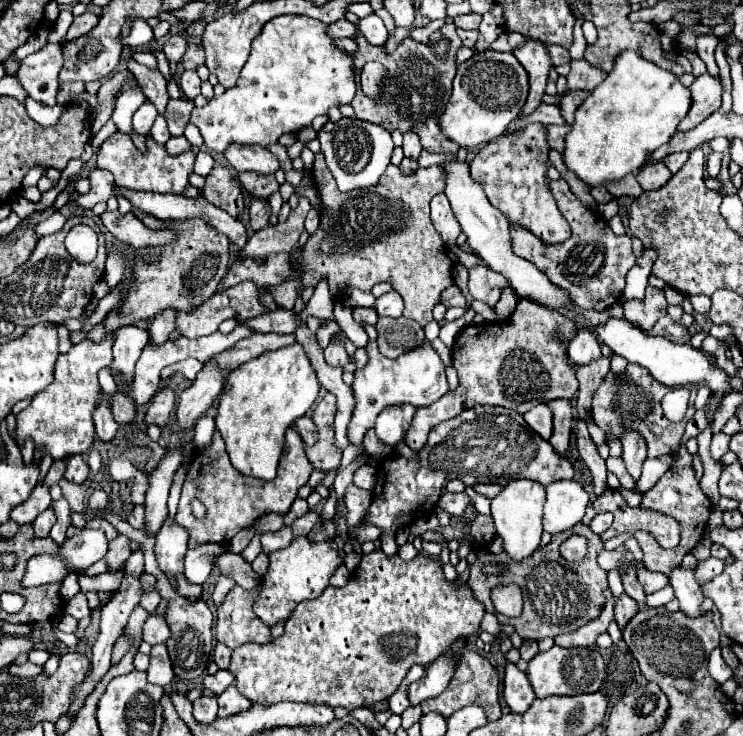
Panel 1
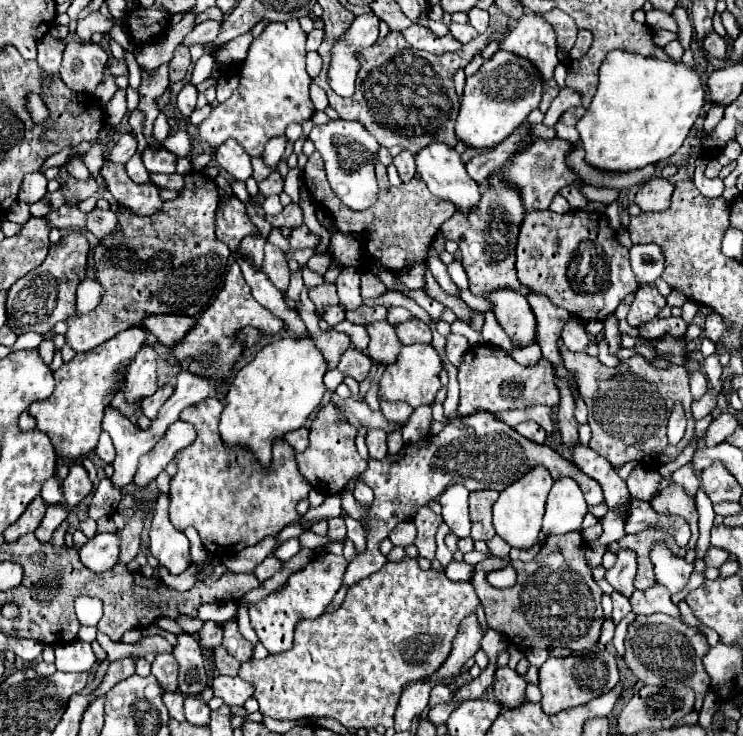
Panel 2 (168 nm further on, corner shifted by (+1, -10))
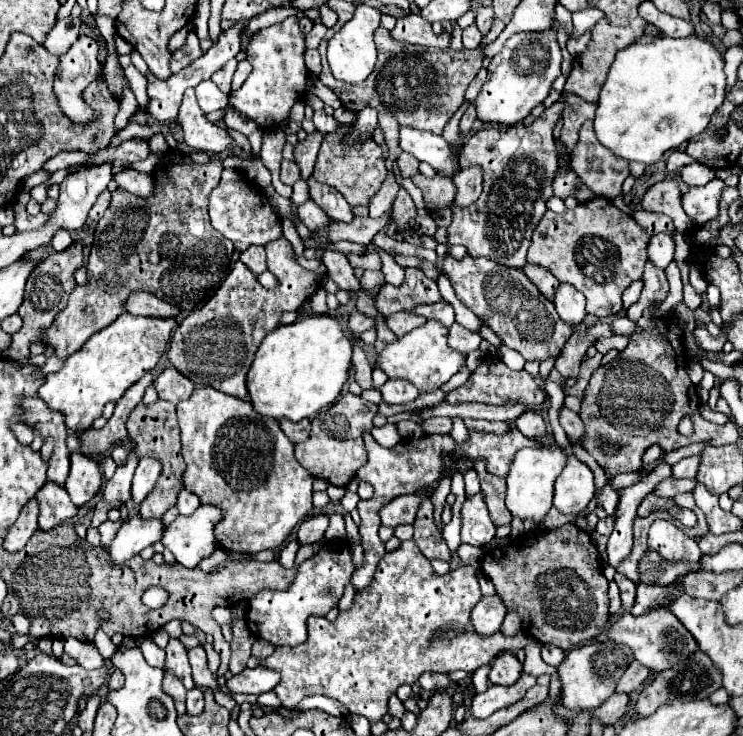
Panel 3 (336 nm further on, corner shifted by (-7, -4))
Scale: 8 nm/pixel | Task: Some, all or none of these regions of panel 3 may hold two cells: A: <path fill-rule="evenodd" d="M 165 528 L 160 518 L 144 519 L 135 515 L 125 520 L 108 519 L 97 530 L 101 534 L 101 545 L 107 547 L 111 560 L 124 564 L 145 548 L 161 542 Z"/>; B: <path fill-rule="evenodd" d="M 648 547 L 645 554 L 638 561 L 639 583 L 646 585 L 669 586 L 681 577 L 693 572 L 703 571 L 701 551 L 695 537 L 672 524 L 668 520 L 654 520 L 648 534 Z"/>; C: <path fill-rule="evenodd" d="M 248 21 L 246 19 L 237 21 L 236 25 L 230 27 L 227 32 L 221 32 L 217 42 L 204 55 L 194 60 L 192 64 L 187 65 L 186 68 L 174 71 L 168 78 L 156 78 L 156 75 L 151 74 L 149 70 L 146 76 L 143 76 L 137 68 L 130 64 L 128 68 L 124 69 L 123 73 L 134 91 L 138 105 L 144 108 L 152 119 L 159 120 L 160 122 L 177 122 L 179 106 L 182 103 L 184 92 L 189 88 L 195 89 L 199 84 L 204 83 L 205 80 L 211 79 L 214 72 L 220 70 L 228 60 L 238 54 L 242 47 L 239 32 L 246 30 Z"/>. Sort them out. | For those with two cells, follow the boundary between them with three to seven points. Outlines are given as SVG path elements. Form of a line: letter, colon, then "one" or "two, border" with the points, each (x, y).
A: two, border (127, 520), (117, 530), (113, 540), (106, 546)
B: two, border (649, 549), (655, 549), (664, 558), (685, 558), (688, 561), (700, 561)
C: two, border (145, 76), (146, 103), (144, 107)

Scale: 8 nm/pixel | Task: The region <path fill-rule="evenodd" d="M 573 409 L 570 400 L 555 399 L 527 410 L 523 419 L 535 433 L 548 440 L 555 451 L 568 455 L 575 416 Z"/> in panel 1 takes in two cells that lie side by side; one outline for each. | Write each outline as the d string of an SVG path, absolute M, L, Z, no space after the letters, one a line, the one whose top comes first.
M555 399L546 403L552 412L553 428L549 443L561 455L568 455L570 436L572 435L573 411L572 402L566 399Z
M546 403L524 412L523 419L531 429L535 430L535 433L539 434L544 440L549 441L550 436L552 436L553 418L552 412Z

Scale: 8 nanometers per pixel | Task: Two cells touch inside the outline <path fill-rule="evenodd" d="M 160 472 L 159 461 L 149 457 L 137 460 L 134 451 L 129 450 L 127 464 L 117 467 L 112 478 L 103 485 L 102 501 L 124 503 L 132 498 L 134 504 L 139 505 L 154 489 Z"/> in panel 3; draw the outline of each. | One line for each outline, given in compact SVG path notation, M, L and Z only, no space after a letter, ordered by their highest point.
M129 450L127 464L117 467L115 474L103 485L103 500L106 504L120 501L128 502L131 499L131 484L139 460L134 451Z
M149 457L139 460L131 484L131 498L134 504L142 503L142 500L154 489L160 472L161 465L159 465L159 461Z

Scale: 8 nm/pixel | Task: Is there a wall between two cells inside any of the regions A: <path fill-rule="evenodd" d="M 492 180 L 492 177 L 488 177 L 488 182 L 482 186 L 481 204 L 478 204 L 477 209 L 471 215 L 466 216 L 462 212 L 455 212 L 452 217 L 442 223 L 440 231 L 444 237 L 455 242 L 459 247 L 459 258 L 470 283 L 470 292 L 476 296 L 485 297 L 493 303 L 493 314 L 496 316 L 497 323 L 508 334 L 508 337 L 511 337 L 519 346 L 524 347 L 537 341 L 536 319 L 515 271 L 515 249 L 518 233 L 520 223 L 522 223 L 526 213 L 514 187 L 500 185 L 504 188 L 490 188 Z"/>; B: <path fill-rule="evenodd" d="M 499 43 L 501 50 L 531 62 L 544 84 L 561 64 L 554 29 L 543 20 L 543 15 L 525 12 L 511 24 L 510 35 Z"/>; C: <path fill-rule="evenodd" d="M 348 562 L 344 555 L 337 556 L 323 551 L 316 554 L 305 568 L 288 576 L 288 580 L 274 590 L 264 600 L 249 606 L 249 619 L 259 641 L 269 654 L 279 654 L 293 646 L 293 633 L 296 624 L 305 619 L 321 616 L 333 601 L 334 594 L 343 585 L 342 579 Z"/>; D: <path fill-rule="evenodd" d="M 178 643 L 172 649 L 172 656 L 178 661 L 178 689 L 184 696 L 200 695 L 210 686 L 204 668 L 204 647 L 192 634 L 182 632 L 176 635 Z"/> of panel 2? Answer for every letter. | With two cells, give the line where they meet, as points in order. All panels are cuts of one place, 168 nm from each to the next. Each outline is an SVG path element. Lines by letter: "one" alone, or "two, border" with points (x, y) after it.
A: two, border (523, 292), (496, 290), (485, 297)
B: one
C: one
D: one

